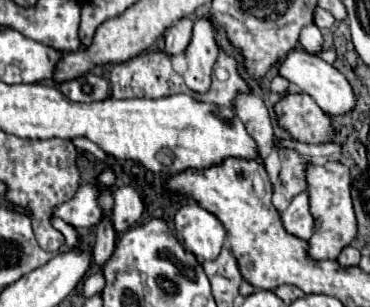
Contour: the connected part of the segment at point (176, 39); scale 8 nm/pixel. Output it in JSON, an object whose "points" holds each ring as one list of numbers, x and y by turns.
{"points":[[180,18,174,26,170,26,164,34,166,38,166,52,172,54,182,54,190,42,192,34,192,20,190,18]]}

